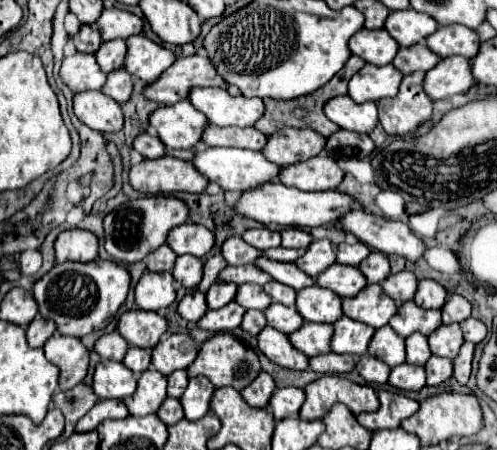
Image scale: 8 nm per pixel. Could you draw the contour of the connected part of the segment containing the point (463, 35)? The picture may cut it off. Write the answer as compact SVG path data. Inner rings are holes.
M448 25L448 27L440 27L436 33L432 33L426 39L426 45L440 57L466 57L472 59L476 57L478 49L480 49L480 39L476 35L476 31L462 27L462 25Z

